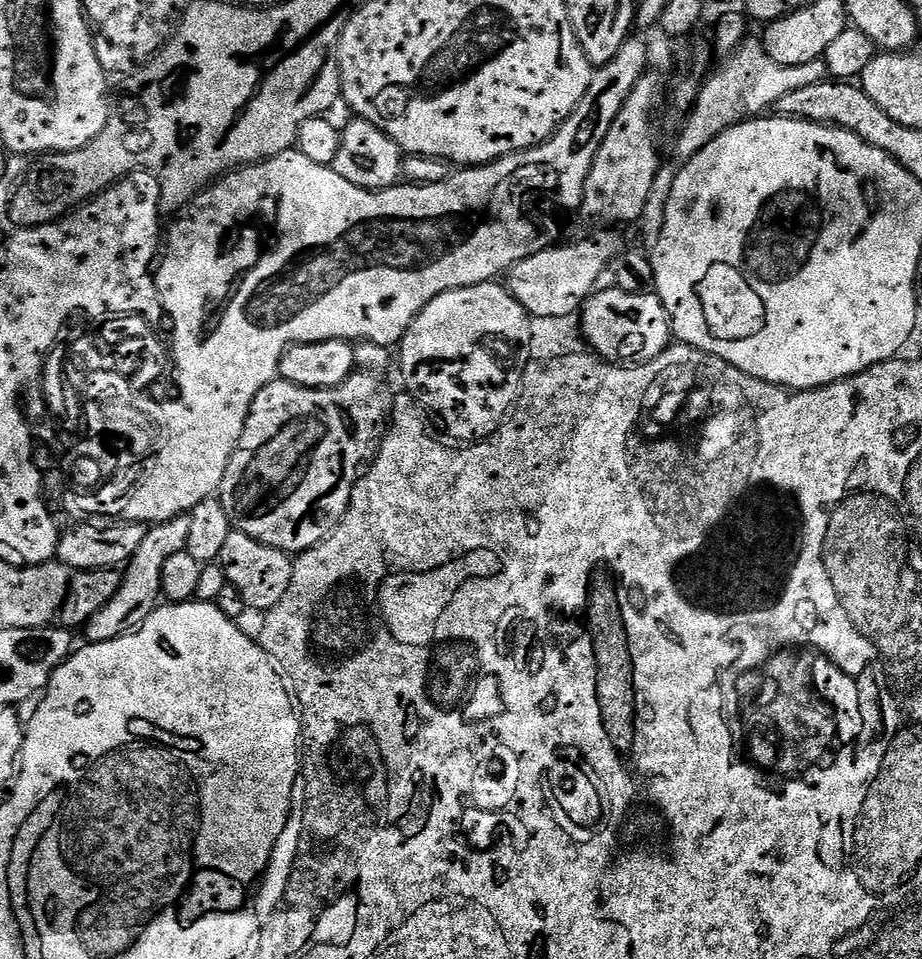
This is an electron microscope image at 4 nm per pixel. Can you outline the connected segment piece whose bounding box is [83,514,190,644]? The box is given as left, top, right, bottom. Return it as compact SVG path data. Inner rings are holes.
M187 514L177 516L167 524L151 525L145 531L142 546L138 546L134 558L123 569L118 594L114 594L114 598L110 598L104 608L96 608L93 616L91 613L87 617L83 625L84 632L88 635L87 643L110 642L119 636L127 636L144 625L146 618L150 618L150 614L156 611L162 600L162 566L166 566L166 561L171 556L187 549L189 538L190 518Z

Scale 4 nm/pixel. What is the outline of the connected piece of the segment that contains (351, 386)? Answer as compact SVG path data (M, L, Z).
M357 370L337 388L303 388L289 380L277 378L270 381L266 386L262 386L262 390L258 390L244 423L242 438L226 466L226 474L222 478L222 486L218 493L218 498L222 502L222 506L226 506L226 514L230 518L235 531L250 534L250 538L254 538L266 546L274 546L278 550L289 554L299 554L310 550L322 543L327 536L331 536L332 531L342 522L346 510L350 507L352 491L362 469L365 467L366 461L369 459L370 453L373 451L374 445L385 435L390 424L394 396L393 393L388 393L387 386L380 379L379 375L369 371Z

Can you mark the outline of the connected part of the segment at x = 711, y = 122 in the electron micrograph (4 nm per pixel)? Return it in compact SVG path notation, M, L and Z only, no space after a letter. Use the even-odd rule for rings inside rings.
M749 38L723 61L724 64L712 77L701 83L696 94L696 102L687 113L688 125L676 140L676 161L663 163L654 184L650 190L650 197L646 202L646 209L638 222L638 229L642 236L641 245L652 251L661 241L662 226L665 225L666 204L673 190L674 179L680 173L680 165L690 162L698 150L710 146L718 134L728 128L740 124L743 120L755 120L763 117L769 110L775 109L776 104L786 94L794 94L794 90L802 90L805 86L814 86L814 82L829 79L828 67L821 58L814 62L806 62L806 66L782 66L782 62L774 62L770 54L766 54L763 43L759 39Z

